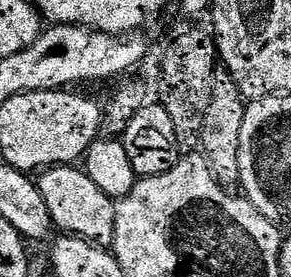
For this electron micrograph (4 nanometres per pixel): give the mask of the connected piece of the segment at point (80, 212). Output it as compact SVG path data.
M53 166L43 169L39 173L38 183L42 199L46 202L46 210L50 210L50 218L57 229L69 232L69 237L87 240L89 244L97 246L111 245L114 238L114 214L116 205L111 196L102 194L94 182L90 182L88 173L80 166Z

